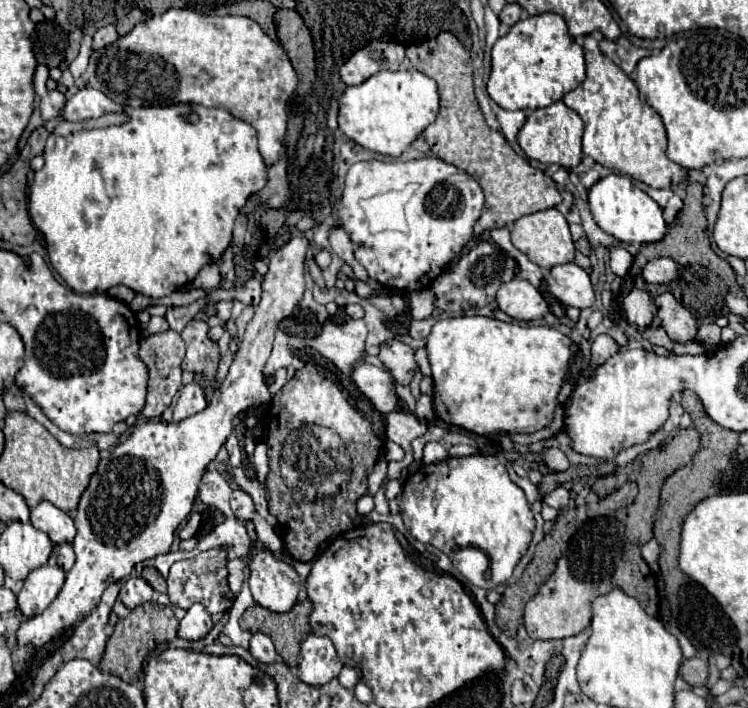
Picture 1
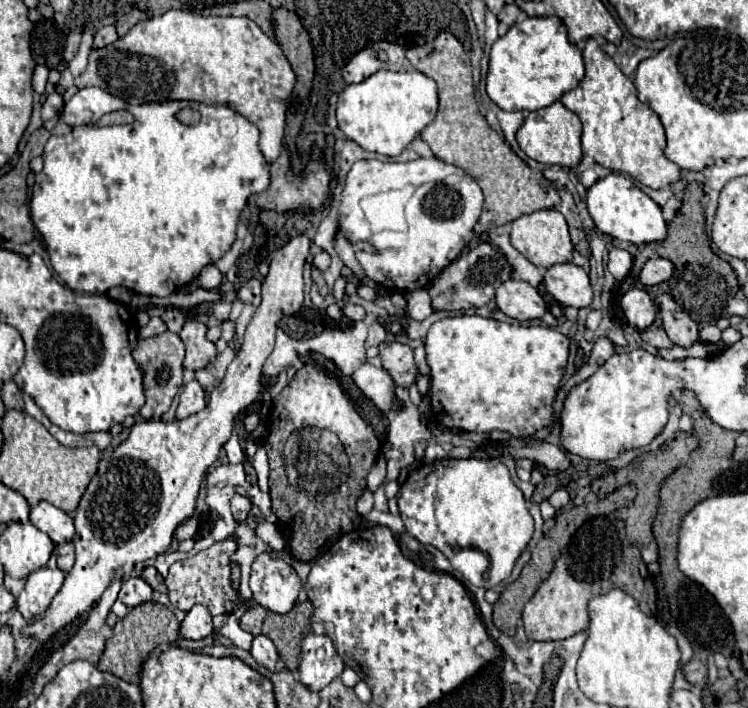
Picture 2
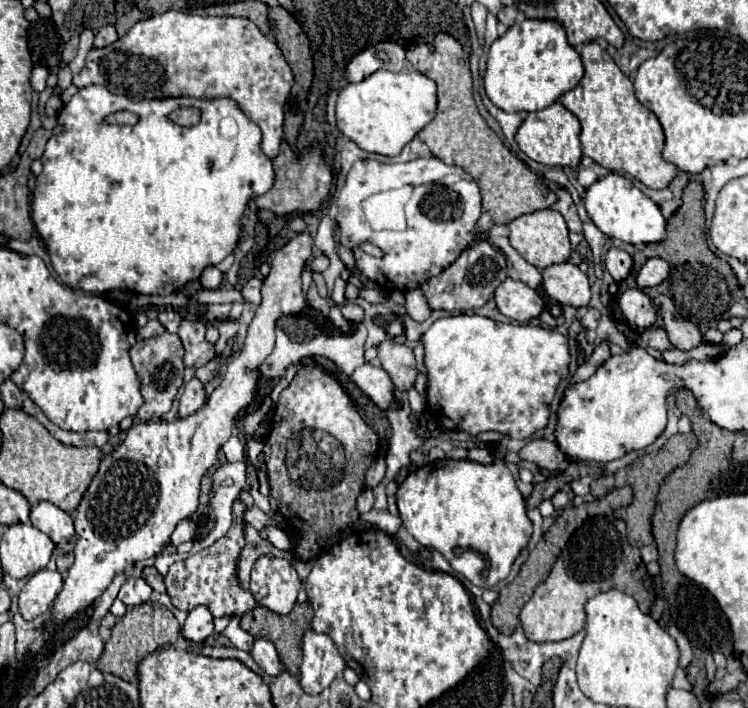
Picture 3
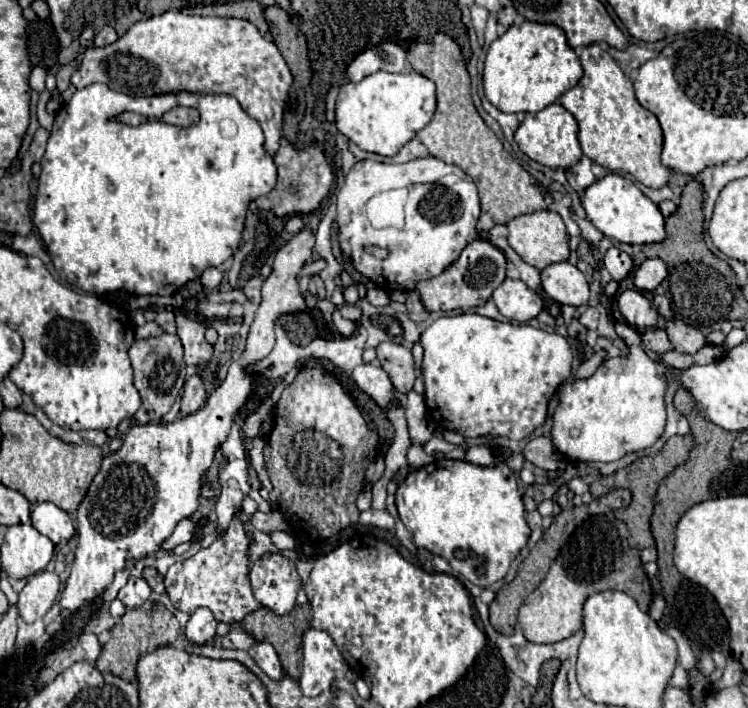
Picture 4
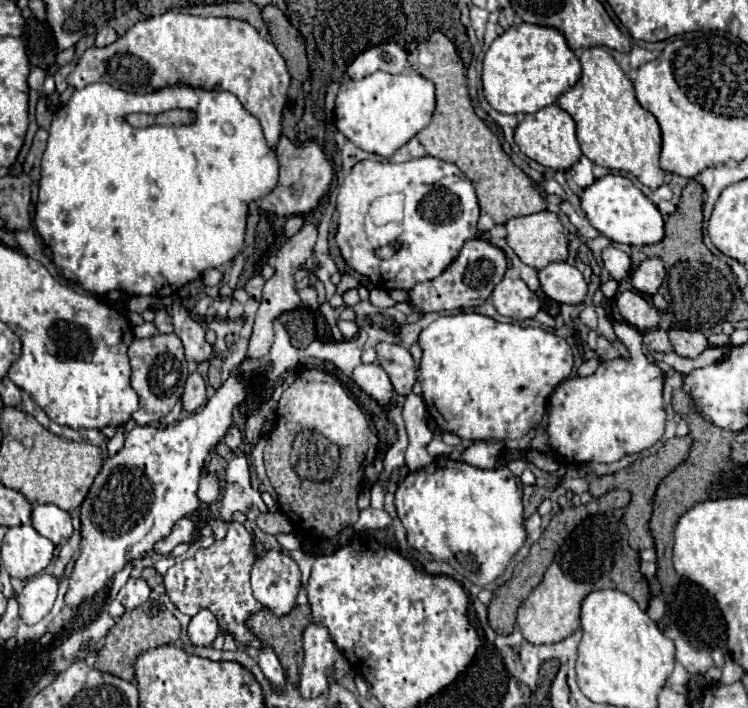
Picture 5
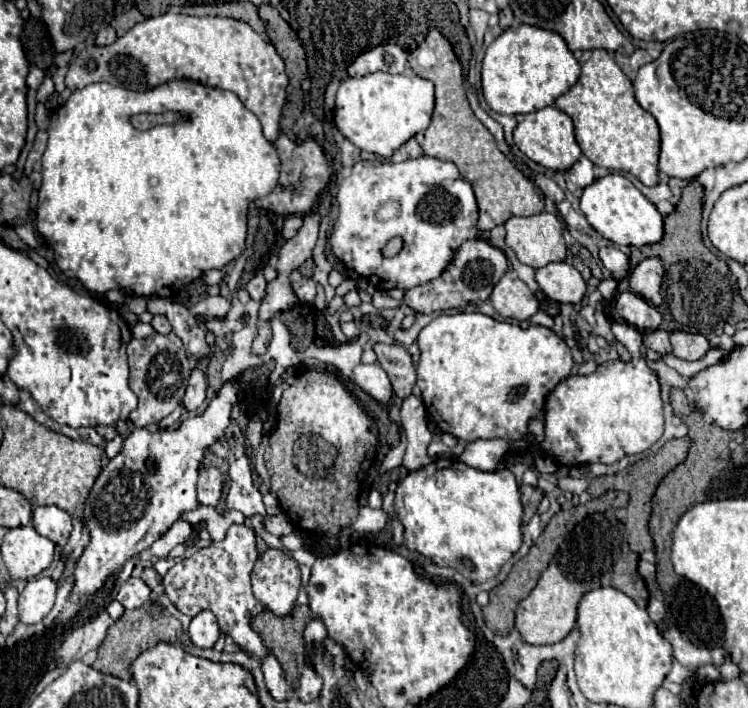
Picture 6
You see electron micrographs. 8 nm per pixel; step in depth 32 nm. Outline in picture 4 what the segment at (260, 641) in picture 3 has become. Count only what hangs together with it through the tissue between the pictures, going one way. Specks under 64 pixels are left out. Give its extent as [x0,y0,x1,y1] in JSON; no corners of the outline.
[254,642,284,680]

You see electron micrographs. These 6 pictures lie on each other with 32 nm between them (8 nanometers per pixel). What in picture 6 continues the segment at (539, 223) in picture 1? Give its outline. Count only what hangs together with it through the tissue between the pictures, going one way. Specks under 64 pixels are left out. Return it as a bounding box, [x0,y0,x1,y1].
[506,212,566,268]

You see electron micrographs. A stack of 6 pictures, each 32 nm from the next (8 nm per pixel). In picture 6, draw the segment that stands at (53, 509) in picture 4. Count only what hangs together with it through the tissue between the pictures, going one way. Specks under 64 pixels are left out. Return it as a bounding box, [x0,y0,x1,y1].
[32,506,72,544]

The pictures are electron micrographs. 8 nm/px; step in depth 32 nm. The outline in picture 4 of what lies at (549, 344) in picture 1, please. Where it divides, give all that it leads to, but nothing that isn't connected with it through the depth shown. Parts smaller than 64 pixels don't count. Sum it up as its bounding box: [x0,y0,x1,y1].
[420,314,572,440]

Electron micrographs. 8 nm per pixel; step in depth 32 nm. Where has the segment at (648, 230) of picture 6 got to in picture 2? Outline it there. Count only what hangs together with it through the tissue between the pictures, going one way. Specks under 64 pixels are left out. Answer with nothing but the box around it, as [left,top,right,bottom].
[586,174,666,244]

